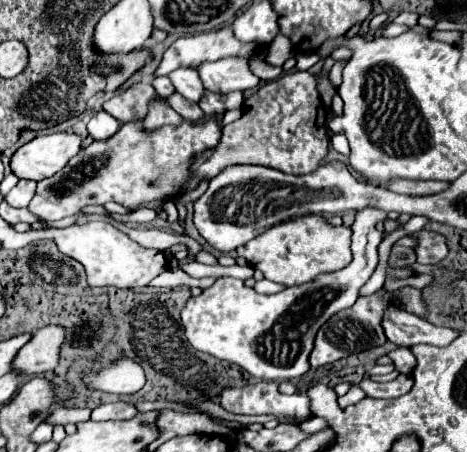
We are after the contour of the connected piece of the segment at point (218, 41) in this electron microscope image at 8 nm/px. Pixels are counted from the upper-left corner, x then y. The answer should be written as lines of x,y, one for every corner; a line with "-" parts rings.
230,26
212,30
212,32
194,34
194,36
182,36
166,50
162,64
154,74
156,76
170,74
172,70
182,66
198,68
198,64
204,60
220,60
228,56
250,56
256,48
258,44
244,44
236,40
236,36
232,36

